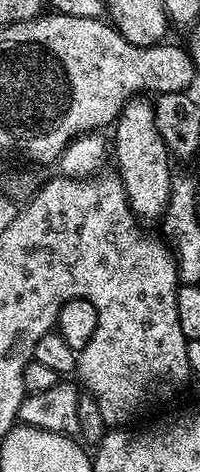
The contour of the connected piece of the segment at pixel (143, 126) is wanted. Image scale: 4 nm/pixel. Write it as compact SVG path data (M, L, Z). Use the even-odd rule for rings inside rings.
M146 96L130 97L123 105L118 117L113 122L113 165L125 187L127 202L140 222L158 222L162 218L169 203L169 191L173 170L173 158L167 149L165 139L161 139L161 131L157 131L155 106Z

